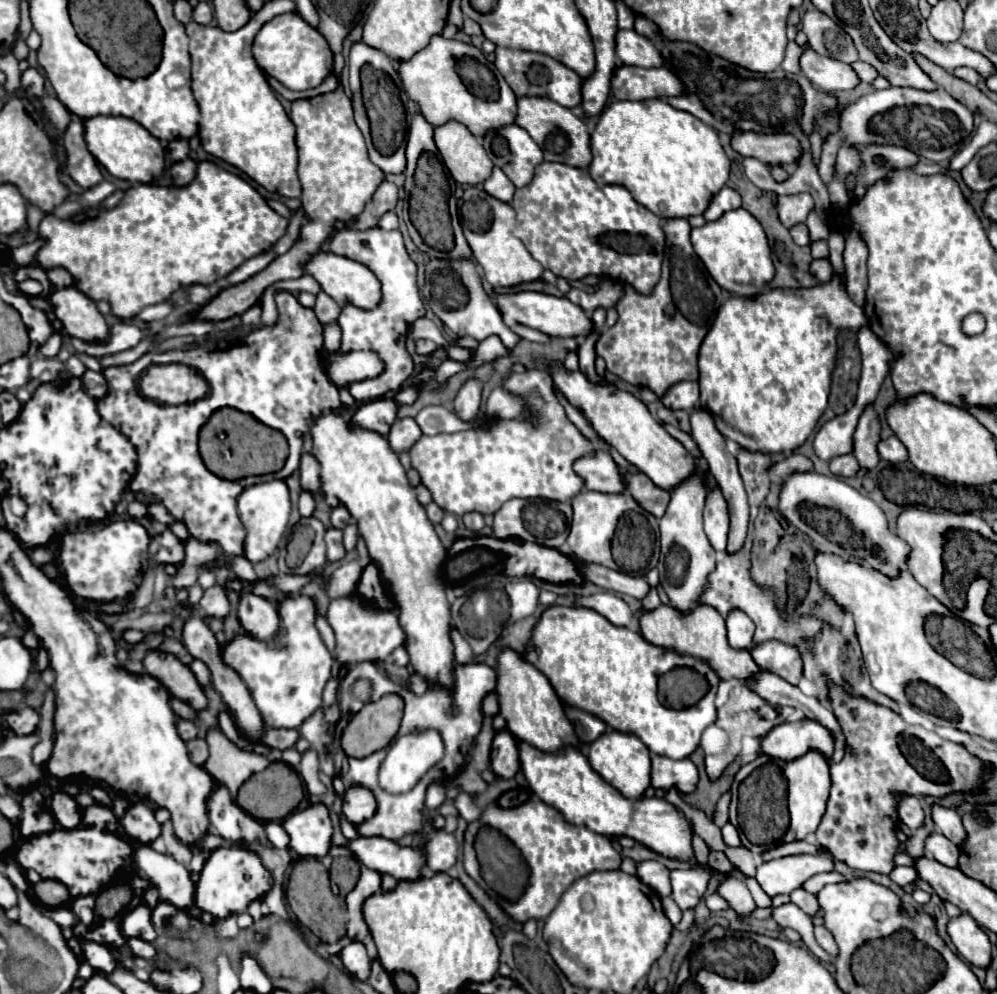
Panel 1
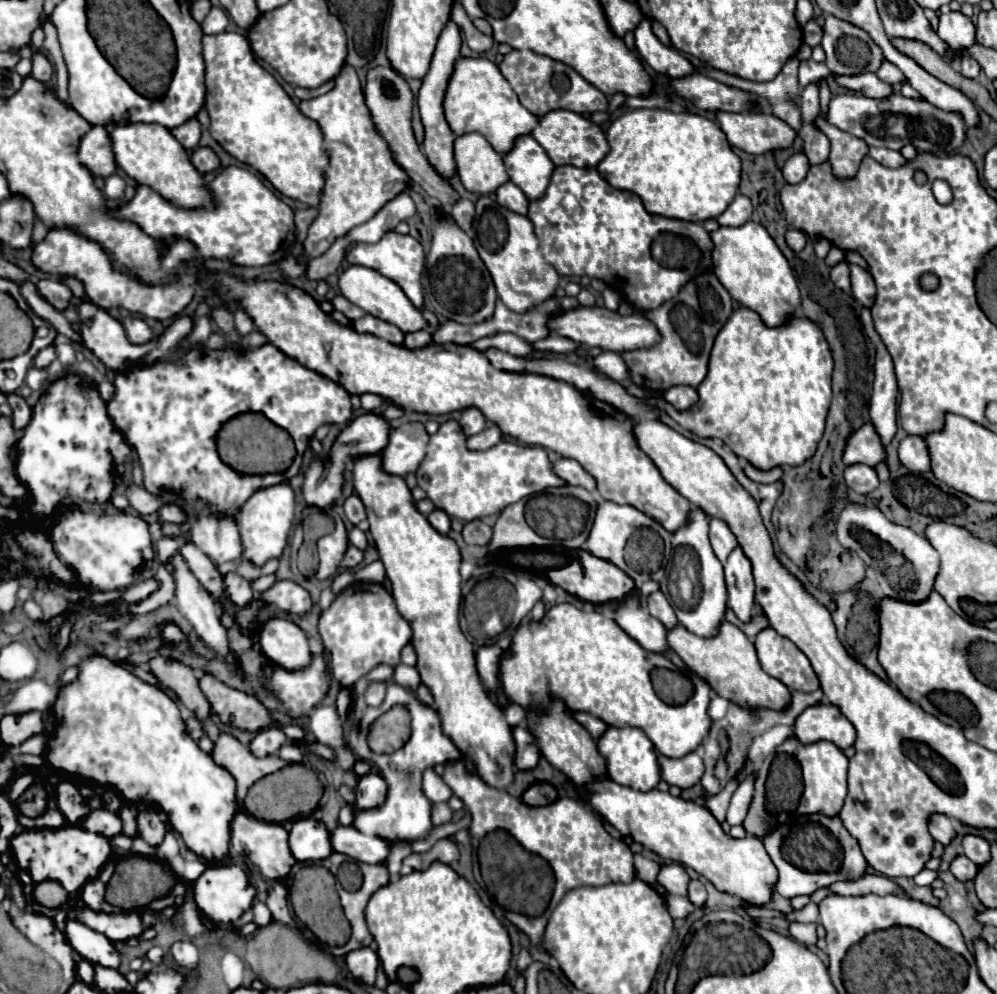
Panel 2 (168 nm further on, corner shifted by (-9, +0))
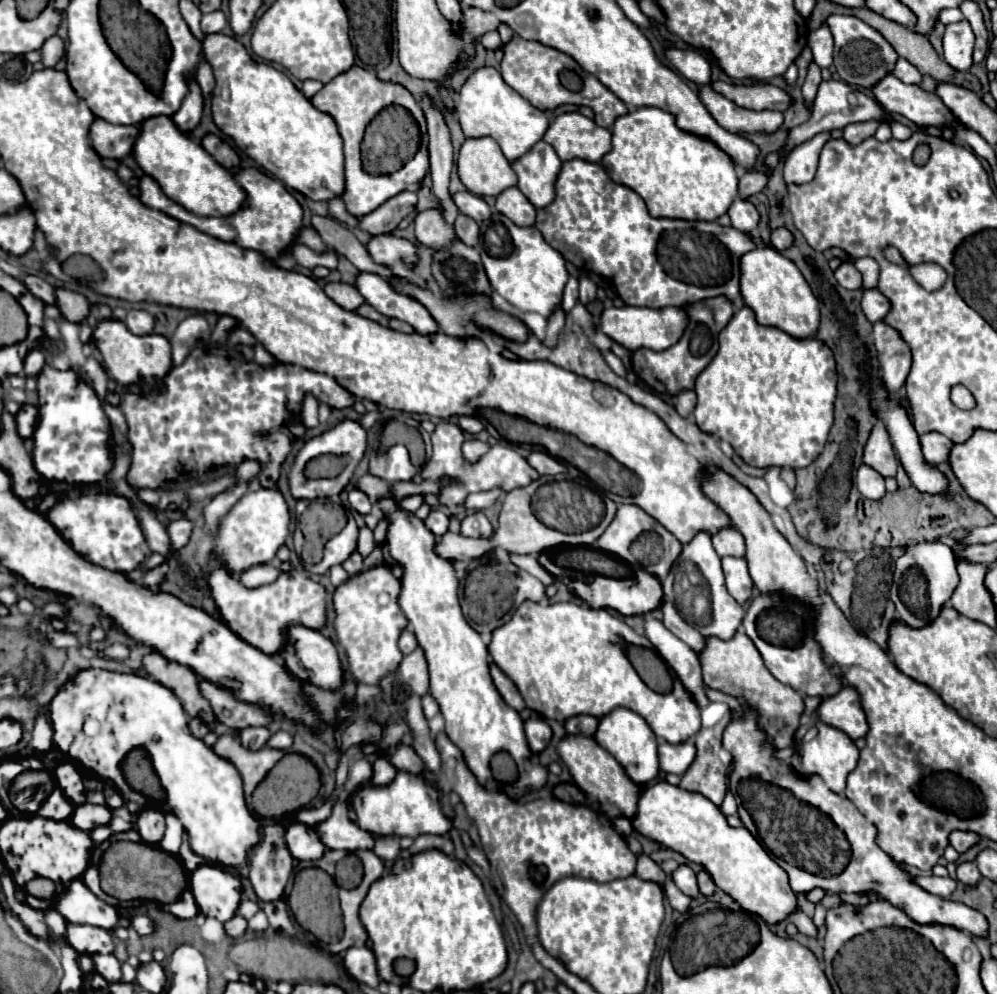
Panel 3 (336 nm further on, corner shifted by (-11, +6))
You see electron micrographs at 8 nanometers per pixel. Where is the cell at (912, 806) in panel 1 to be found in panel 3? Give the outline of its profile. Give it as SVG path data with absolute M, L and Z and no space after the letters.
M956 830L956 832L950 834L950 844L956 848L958 854L964 854L976 842L980 842L980 836L978 834L972 834L972 832L960 832L960 830Z

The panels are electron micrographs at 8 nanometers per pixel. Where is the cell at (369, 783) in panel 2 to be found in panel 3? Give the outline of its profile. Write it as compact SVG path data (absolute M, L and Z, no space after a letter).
M378 758L374 762L374 776L372 776L372 784L376 786L386 786L388 782L392 782L392 778L396 776L396 768L386 760L386 758Z

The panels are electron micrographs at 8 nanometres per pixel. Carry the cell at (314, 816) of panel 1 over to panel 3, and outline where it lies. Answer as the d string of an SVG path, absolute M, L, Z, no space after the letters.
M294 822L286 828L284 840L286 840L286 846L288 846L292 858L296 858L298 862L318 860L318 858L322 858L322 854L326 850L324 844L320 842L316 830L310 826L298 824L298 822Z

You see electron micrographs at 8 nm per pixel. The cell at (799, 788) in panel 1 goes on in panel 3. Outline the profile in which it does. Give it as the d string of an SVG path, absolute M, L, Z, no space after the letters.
M814 720L806 730L802 730L802 728L798 730L798 734L796 734L796 756L798 756L798 760L792 766L798 774L802 774L802 776L818 774L832 792L842 794L846 788L846 776L858 764L860 750L856 748L854 740L848 734L844 734L842 730L828 726L822 720Z

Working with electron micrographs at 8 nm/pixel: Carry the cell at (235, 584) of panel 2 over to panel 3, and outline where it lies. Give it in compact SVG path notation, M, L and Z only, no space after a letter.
M260 564L260 566L252 566L252 568L244 570L242 576L240 576L240 582L246 588L258 588L262 584L274 582L278 576L280 576L280 570L278 568L274 568L270 564Z

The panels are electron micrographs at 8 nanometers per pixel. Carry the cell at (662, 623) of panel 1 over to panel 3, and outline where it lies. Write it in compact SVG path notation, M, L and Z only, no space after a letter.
M736 632L732 640L708 638L706 648L700 654L700 664L702 664L704 684L708 688L740 698L742 702L758 710L760 726L766 730L766 734L770 736L776 748L788 748L794 744L794 734L800 724L800 714L804 712L804 700L794 688L778 682L770 674L770 670L762 662L760 652L744 632Z

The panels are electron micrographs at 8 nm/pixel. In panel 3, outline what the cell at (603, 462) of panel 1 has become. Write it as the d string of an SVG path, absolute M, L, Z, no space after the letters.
M530 452L526 456L526 462L538 472L538 474L560 474L560 472L566 472L566 468L554 458L550 456L548 452Z

